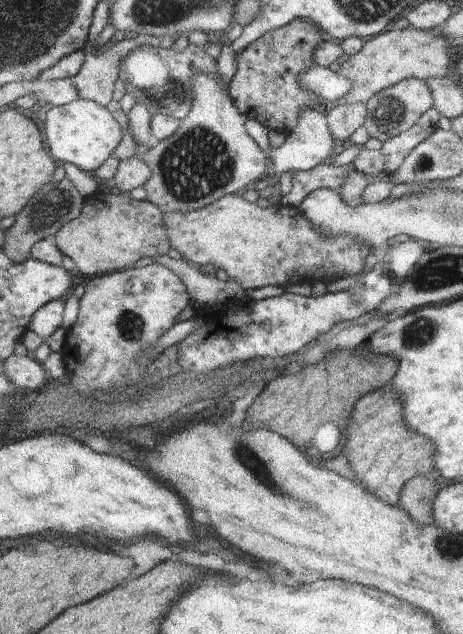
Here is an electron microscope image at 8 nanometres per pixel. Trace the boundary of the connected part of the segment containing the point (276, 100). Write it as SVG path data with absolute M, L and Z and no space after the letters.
M293 19L286 25L266 32L257 40L253 40L251 44L247 44L241 52L236 53L235 72L228 82L227 94L233 106L242 112L247 120L258 122L268 130L287 134L291 132L291 128L295 128L299 110L303 110L305 106L310 106L312 102L322 102L316 94L303 90L297 82L297 76L301 74L301 70L314 65L311 52L322 41L317 31L318 28L314 23L304 19Z

